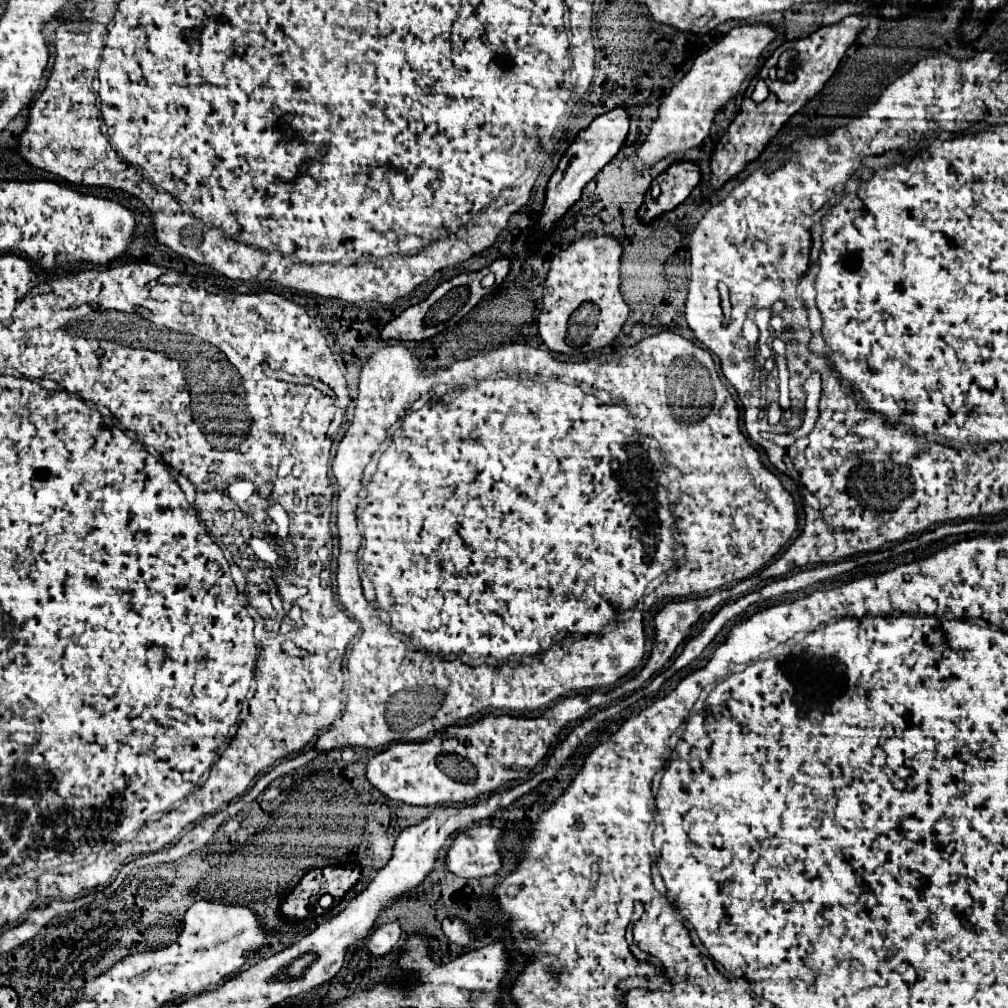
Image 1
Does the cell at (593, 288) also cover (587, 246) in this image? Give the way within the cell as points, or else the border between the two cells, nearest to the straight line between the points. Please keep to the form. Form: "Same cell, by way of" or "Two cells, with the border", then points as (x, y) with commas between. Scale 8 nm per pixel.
Same cell, by way of (591, 267)

